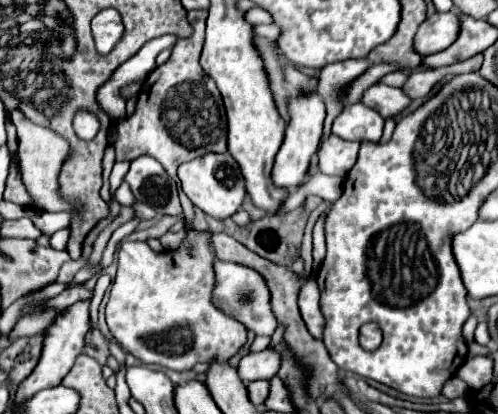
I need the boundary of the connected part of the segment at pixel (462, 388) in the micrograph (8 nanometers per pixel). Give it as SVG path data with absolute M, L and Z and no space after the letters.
M450 378L446 384L444 384L444 390L442 390L442 394L446 396L446 398L458 398L458 396L466 396L466 390L468 390L468 386L466 386L466 382L462 382L460 378Z

